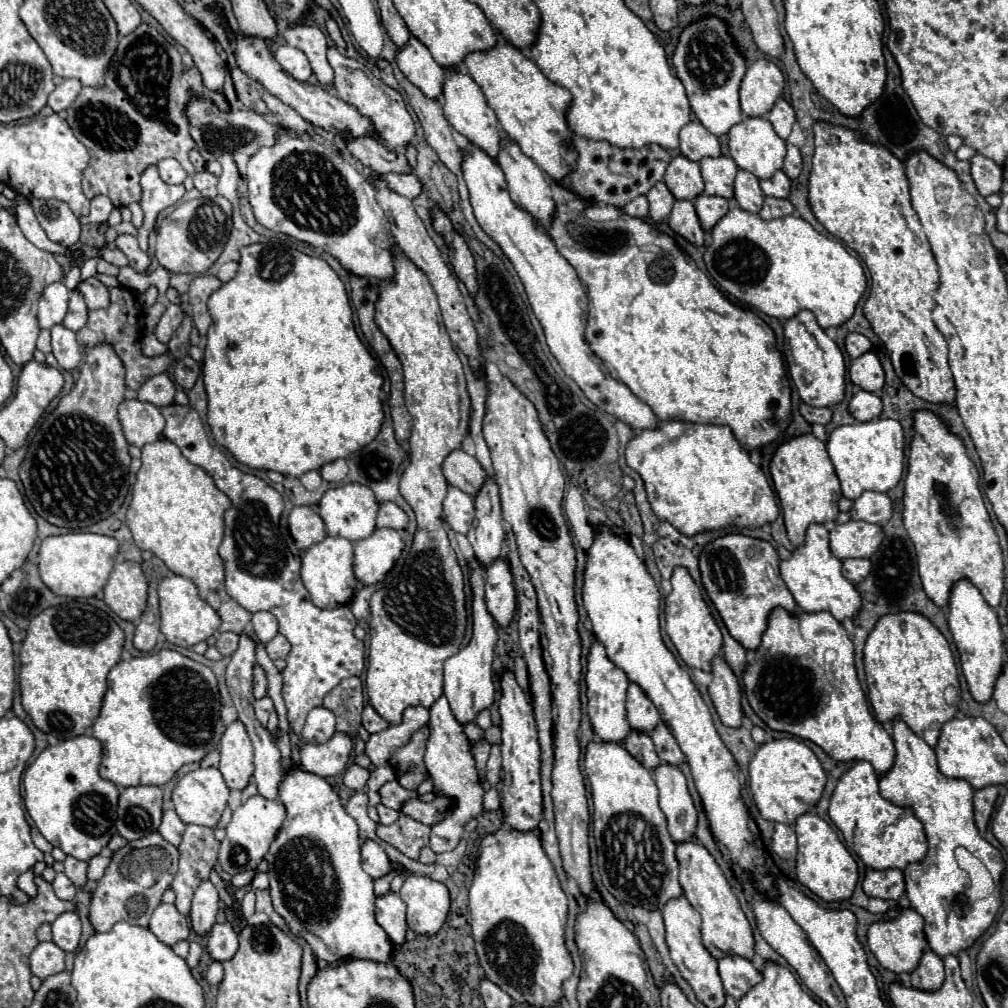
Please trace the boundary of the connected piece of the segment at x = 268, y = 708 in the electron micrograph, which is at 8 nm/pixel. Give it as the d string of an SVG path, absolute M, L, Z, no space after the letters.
M266 696L266 698L260 698L260 700L256 700L254 702L254 710L256 710L256 718L258 718L258 722L266 728L266 722L268 722L268 716L270 716L270 712L274 710L274 704L272 704L272 700Z

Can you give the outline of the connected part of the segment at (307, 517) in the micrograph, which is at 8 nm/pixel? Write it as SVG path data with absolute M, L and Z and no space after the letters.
M310 506L292 508L292 512L288 516L288 526L290 526L290 534L292 534L298 550L308 550L310 546L318 544L326 536L322 518Z

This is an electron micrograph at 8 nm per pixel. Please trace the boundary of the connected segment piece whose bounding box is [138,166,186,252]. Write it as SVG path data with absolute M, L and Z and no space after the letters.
M150 166L144 174L142 174L142 200L140 206L144 210L144 224L138 230L138 244L140 248L146 252L148 250L148 234L154 228L154 220L156 216L166 210L168 206L174 206L178 200L184 198L186 190L182 184L178 186L170 186L166 182L160 180L156 166Z

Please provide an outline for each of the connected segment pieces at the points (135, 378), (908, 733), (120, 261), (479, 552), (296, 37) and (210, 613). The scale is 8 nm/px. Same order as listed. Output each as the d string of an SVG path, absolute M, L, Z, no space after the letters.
M110 288L110 298L112 304L104 310L92 310L88 316L88 324L76 332L78 342L86 348L94 346L96 342L108 342L114 346L116 354L120 356L120 360L124 362L126 368L126 386L130 386L132 390L138 390L150 376L156 376L160 372L166 372L166 368L170 366L170 358L168 356L156 356L156 358L146 358L140 352L140 330L138 330L138 318L142 316L142 308L136 300L136 296L128 290L128 288Z
M902 718L892 720L892 740L896 758L894 766L878 780L880 794L898 806L912 808L916 818L924 824L928 840L925 858L909 864L903 871L906 896L910 906L924 918L924 932L930 950L934 950L938 956L956 956L962 948L972 946L974 940L990 928L1002 904L1000 892L976 902L966 898L964 892L968 890L968 874L956 864L956 846L964 846L970 854L974 854L996 880L1000 880L1004 870L1004 858L1000 850L996 850L978 834L972 816L972 786L966 780L944 776L936 766L934 750L920 736L916 736Z
M104 246L104 248L98 248L98 254L100 254L102 260L106 260L106 262L118 266L118 268L122 268L122 266L128 264L124 252L120 252L118 248L108 248L108 246Z
M492 478L486 480L482 490L476 494L476 518L468 532L468 540L474 548L474 558L480 560L480 568L488 568L500 558L504 528L502 510L498 498L498 486Z
M300 24L300 26L294 26L294 28L286 28L282 32L282 36L290 46L300 48L308 56L310 66L312 66L318 82L324 88L334 88L334 70L326 60L328 42L326 42L324 34L316 26Z
M174 574L166 576L158 586L158 596L160 596L160 632L166 636L168 642L182 648L192 648L194 644L206 640L218 630L220 626L218 614L210 604L200 600L198 588L190 578Z

